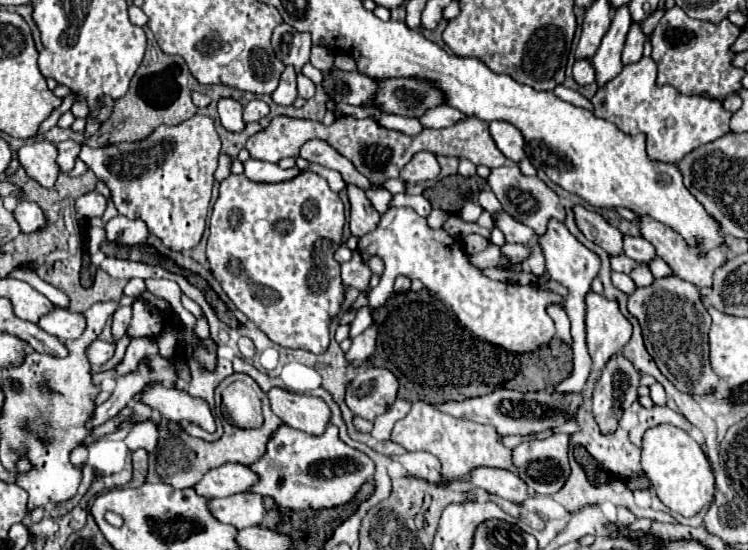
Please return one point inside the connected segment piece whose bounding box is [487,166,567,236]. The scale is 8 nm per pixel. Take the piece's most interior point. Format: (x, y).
(527, 200)

